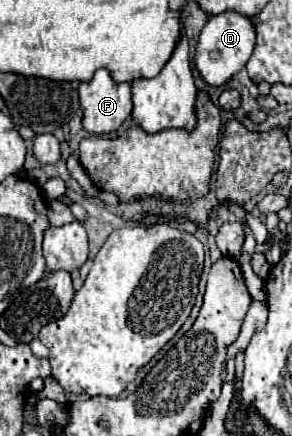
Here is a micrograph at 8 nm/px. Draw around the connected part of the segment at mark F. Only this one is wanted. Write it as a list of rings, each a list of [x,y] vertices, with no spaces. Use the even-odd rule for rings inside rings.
[[[100,69],[90,83],[80,83],[80,107],[84,111],[82,127],[92,135],[108,135],[132,113],[130,83],[114,83],[106,69]]]

